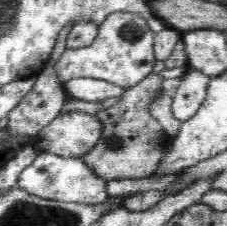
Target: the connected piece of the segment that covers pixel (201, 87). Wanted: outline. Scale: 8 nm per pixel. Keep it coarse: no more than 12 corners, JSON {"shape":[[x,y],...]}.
{"shape":[[193,66],[172,99],[172,112],[185,121],[196,115],[211,79]]}

